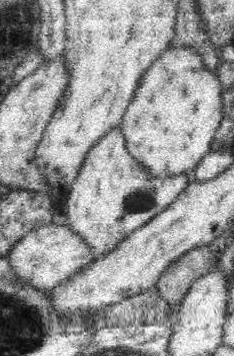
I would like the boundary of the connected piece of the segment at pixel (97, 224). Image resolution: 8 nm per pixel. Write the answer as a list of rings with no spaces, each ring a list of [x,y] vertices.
[[[120,124],[110,127],[92,143],[73,180],[63,209],[68,218],[66,224],[84,235],[98,253],[114,250],[114,246],[127,235],[164,212],[192,183],[185,172],[152,173],[128,150],[128,141]]]

